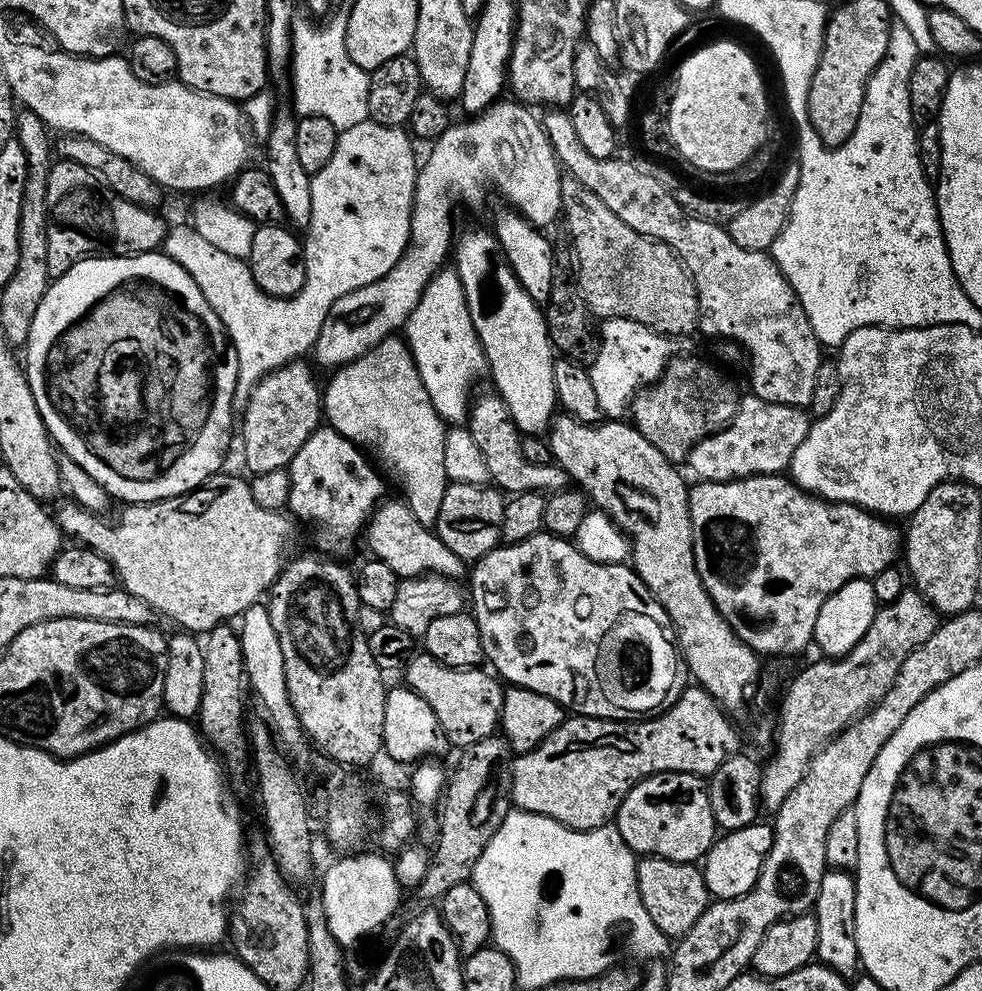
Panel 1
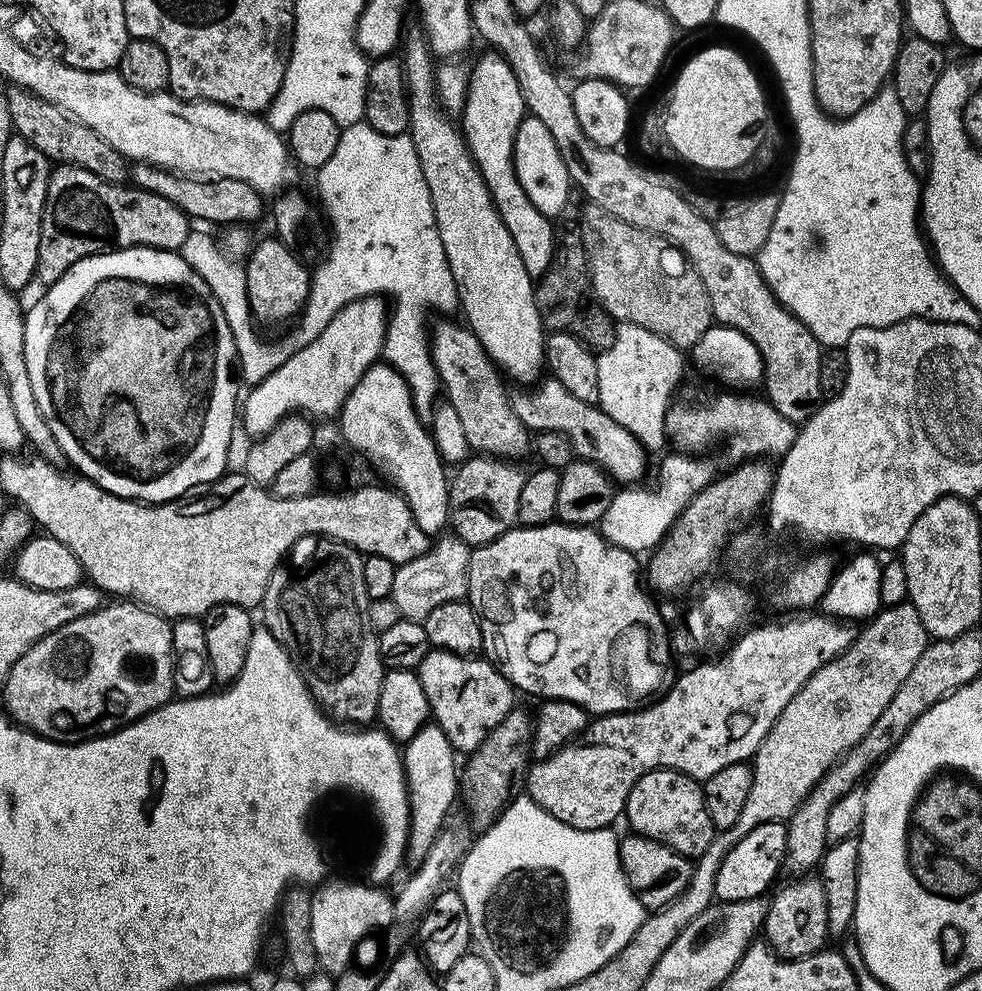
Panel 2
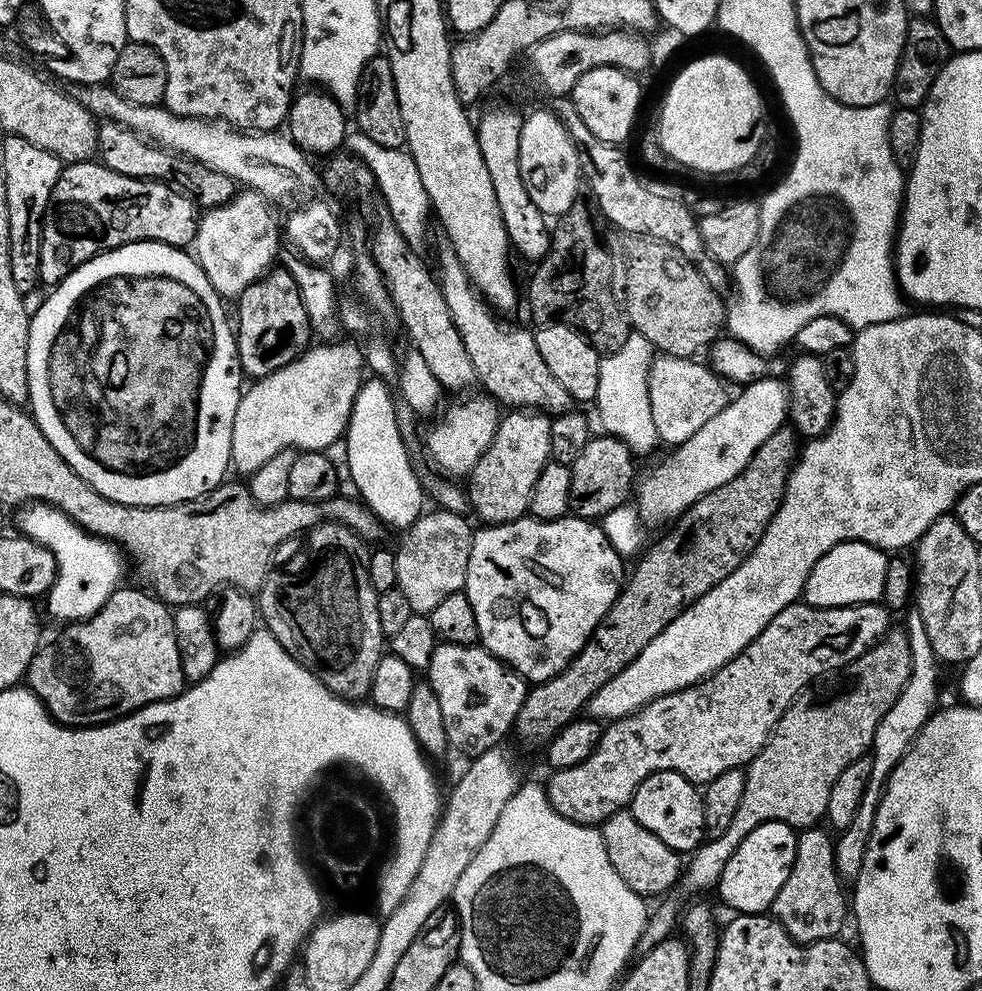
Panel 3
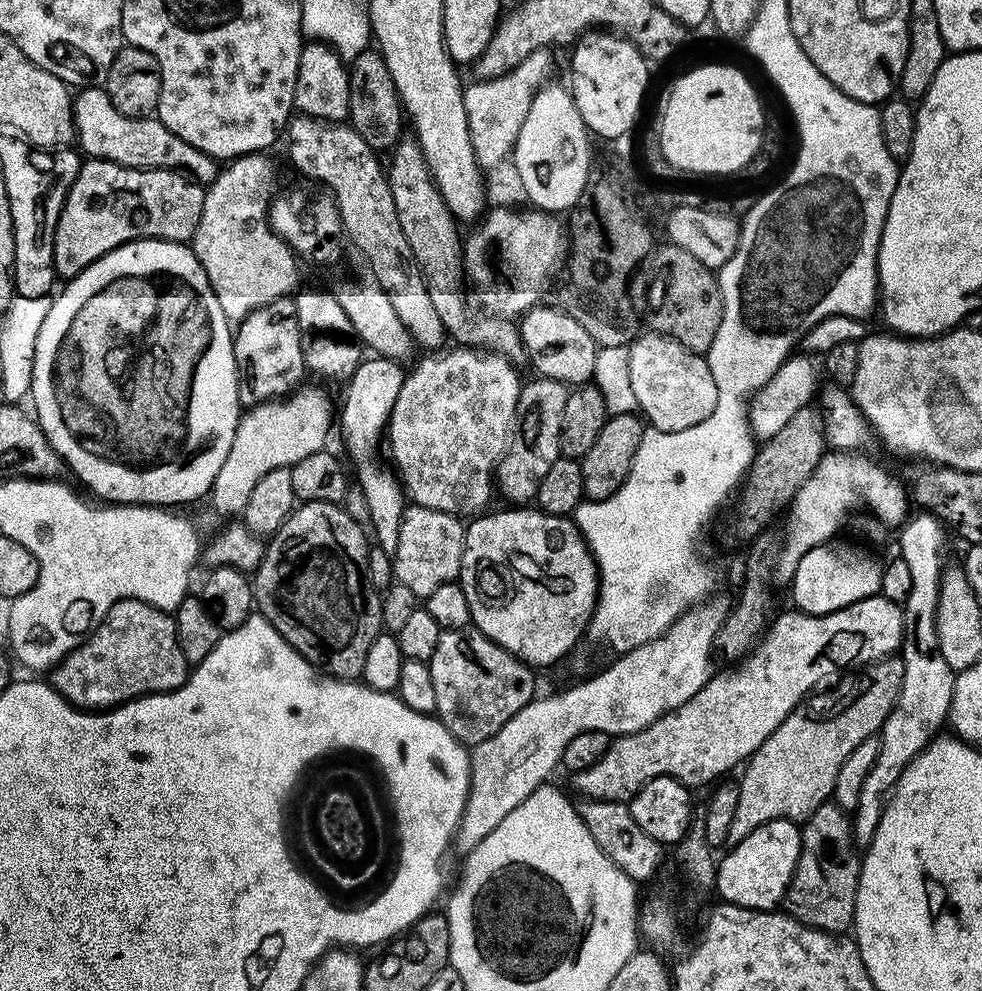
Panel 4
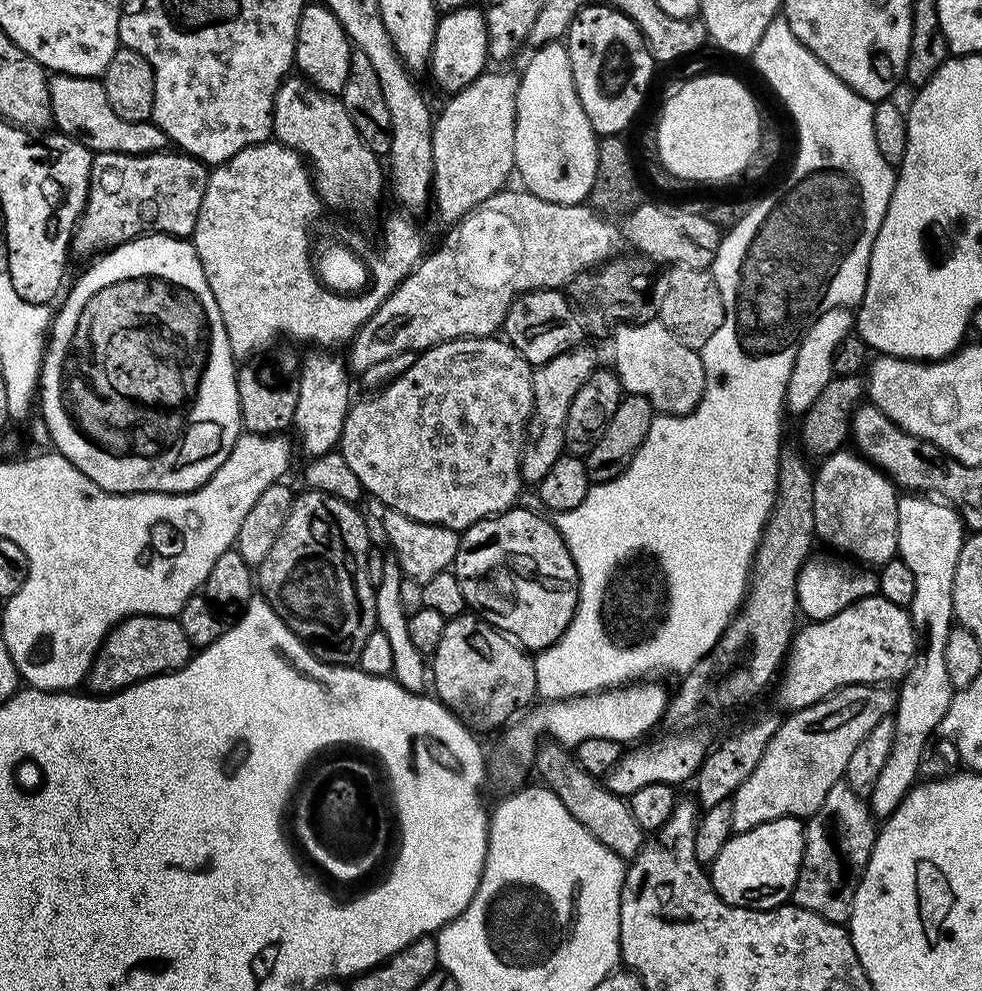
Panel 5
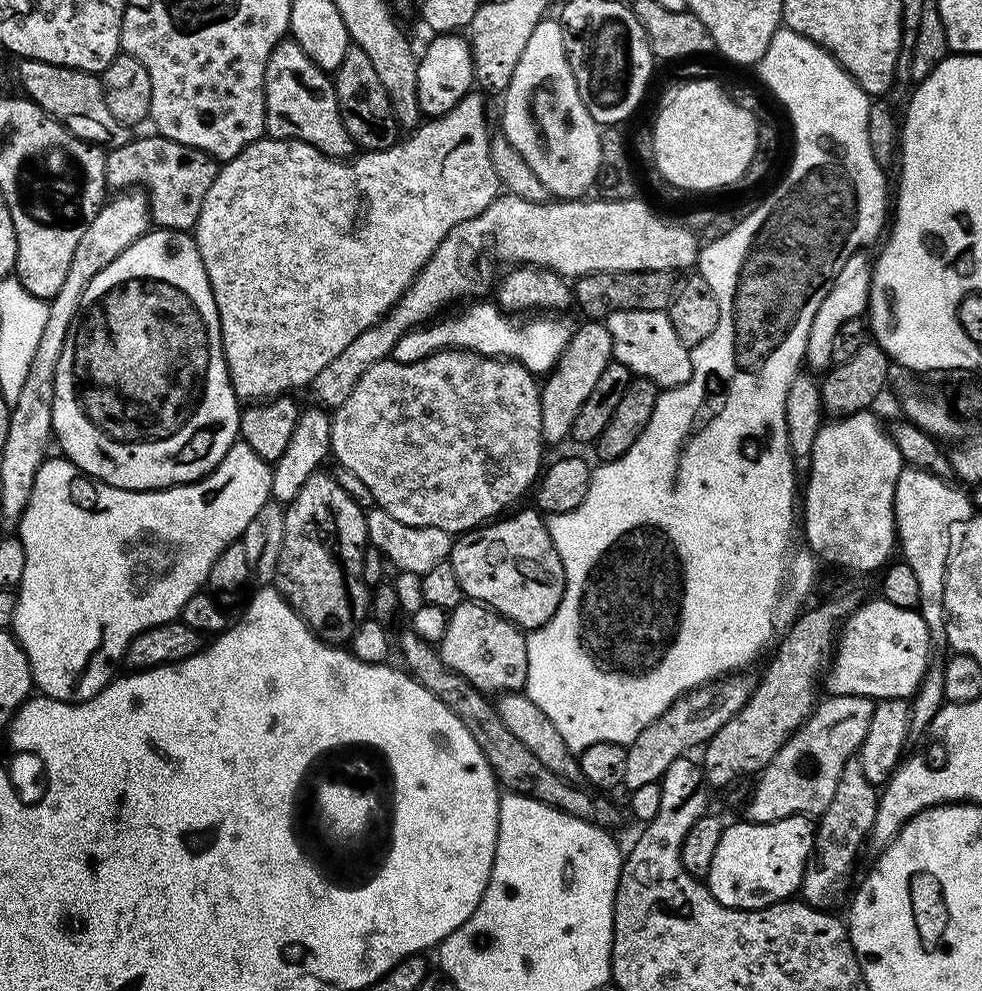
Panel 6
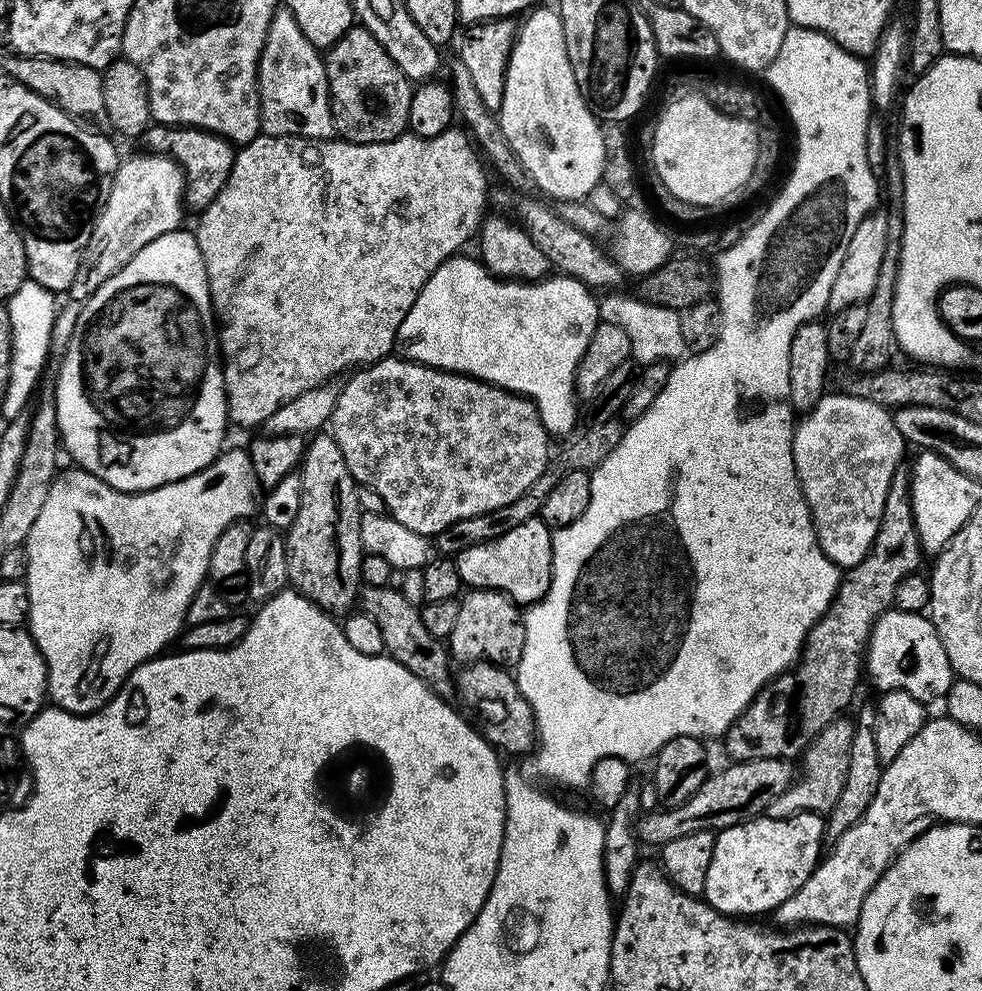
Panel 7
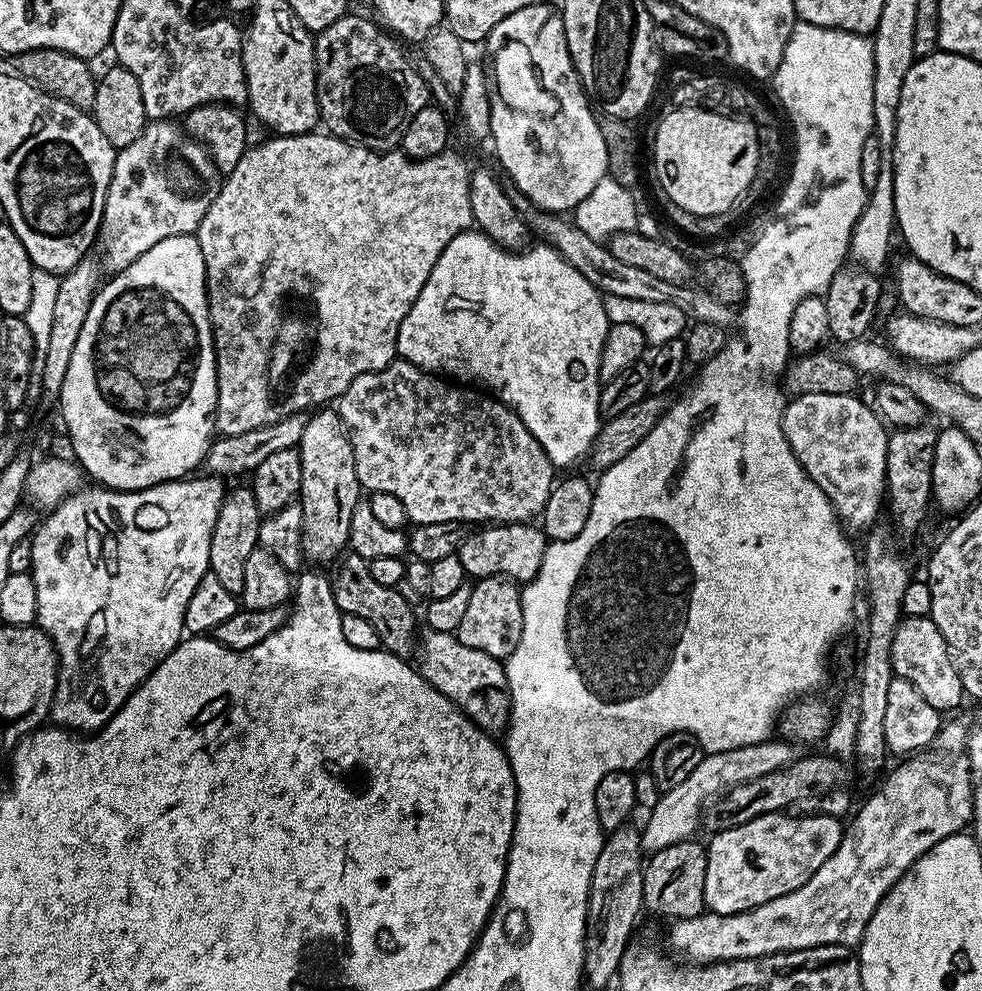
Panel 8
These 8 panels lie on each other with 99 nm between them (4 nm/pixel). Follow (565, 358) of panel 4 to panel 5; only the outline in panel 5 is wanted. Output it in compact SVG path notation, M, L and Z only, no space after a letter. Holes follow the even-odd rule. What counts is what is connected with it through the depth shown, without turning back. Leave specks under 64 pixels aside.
M540 288L536 292L526 292L508 308L504 319L503 335L513 344L530 365L545 364L552 358L575 348L585 339L586 329L580 317L572 309L563 291L555 288Z

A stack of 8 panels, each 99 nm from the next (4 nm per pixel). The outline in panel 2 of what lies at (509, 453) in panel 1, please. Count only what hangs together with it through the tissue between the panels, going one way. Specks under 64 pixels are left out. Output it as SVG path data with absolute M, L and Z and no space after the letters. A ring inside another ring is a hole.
M444 318L441 324L431 325L430 347L432 350L432 361L436 367L436 375L440 377L442 392L447 403L452 404L459 421L463 425L463 433L466 434L466 442L473 453L497 458L516 458L512 456L529 455L530 432L524 423L514 414L509 389L504 389L505 381L498 371L487 350L481 346L480 339L463 323L451 324L451 319Z

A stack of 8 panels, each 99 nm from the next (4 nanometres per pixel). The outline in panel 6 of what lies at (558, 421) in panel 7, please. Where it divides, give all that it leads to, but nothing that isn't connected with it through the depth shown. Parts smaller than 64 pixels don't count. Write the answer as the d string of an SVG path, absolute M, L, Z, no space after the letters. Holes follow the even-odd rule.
M484 302L469 303L472 305L457 316L445 315L439 322L429 322L406 332L392 347L391 359L403 364L413 364L430 354L442 352L445 348L460 348L463 352L477 352L483 356L516 360L523 368L528 368L534 374L547 374L552 371L552 367L558 362L562 350L572 337L573 329L568 328L566 321L555 320L557 317L552 314L544 314L539 318L525 319L528 320L525 324L519 324L516 321L519 319L513 318L495 303L480 303Z

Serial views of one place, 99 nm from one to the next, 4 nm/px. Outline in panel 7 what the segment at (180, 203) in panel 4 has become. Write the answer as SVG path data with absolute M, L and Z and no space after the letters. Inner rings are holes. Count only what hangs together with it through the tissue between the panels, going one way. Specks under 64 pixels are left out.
M151 123L142 137L143 147L150 152L168 156L184 170L184 203L193 213L199 214L218 198L222 186L230 178L230 170L236 161L237 149L218 134L201 128L181 128L174 124Z

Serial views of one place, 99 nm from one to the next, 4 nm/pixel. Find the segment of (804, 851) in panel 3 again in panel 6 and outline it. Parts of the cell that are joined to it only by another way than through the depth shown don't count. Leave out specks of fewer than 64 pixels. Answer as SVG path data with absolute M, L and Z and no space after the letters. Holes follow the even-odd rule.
M859 758L848 760L842 770L842 778L838 778L838 790L834 790L834 798L830 798L830 806L818 817L815 825L816 841L812 844L812 855L808 857L804 880L800 884L803 903L821 910L835 909L835 904L848 888L848 879L856 868L860 847L872 835L879 805L877 785L864 777L862 762Z

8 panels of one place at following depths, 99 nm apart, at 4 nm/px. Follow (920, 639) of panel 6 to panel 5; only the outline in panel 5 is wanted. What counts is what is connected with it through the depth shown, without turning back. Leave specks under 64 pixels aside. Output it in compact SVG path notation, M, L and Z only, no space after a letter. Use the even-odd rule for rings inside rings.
M879 594L862 598L858 602L846 606L846 610L842 610L830 618L808 622L805 623L805 625L805 628L804 625L797 627L792 637L792 645L788 647L788 655L782 665L782 671L778 676L778 685L780 684L780 689L777 690L776 696L780 699L781 706L788 708L787 710L809 708L811 704L817 704L820 700L839 692L841 688L849 684L883 685L885 682L892 682L888 680L896 680L895 682L903 681L904 677L908 675L908 668L912 664L912 660L916 657L916 631L912 628L911 615L909 615L905 609L894 606L894 602L886 602L886 598L882 598Z

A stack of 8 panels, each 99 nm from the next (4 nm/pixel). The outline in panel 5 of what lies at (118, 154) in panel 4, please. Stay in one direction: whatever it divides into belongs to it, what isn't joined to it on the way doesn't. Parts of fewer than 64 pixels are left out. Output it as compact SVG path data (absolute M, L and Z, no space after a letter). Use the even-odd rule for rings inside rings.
M56 74L48 80L48 93L52 99L55 127L65 136L75 136L93 153L121 152L141 156L147 152L162 152L169 147L168 135L151 120L126 122L126 118L118 118L118 114L114 114L108 105L106 90L99 79Z

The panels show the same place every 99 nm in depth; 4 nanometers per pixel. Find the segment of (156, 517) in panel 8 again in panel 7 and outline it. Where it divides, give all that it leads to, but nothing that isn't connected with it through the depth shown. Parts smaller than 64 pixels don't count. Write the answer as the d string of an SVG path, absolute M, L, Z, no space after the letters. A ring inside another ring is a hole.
M243 447L230 448L221 451L220 455L212 463L206 465L201 472L169 484L163 484L160 488L151 488L148 492L119 492L117 488L111 488L106 482L102 482L97 476L84 471L79 466L71 466L72 468L66 469L65 472L63 469L52 480L50 494L46 494L46 502L26 541L26 583L30 594L30 614L26 630L34 638L38 650L46 662L47 699L55 707L79 716L89 716L91 712L105 708L115 698L118 690L135 668L142 666L147 660L156 659L167 649L164 647L176 635L177 639L185 631L190 598L194 598L194 594L199 590L201 584L205 583L208 576L210 550L214 550L214 542L218 542L218 534L222 534L222 530L226 530L226 526L230 526L234 522L248 520L251 512L257 511L258 501L262 496L262 489L254 474L254 466L250 462L247 451Z

